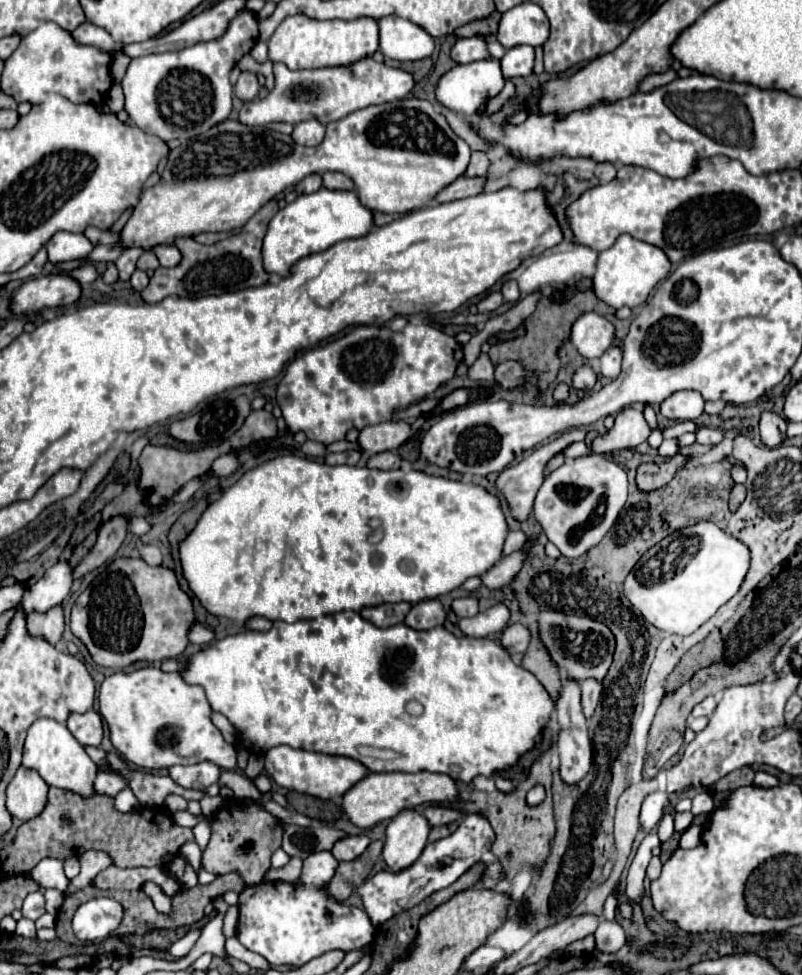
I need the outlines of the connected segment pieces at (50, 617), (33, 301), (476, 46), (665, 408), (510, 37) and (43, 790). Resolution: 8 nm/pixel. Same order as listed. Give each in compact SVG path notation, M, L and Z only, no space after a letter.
M52 607L46 613L36 613L32 611L28 615L28 631L30 635L36 637L44 637L48 643L56 645L56 641L62 637L64 631L64 615L62 615L62 607Z
M46 275L28 279L12 297L12 313L38 313L42 309L70 307L80 297L80 285L68 275Z
M470 37L470 39L458 39L452 47L452 59L456 63L472 63L478 59L488 59L488 47L482 37Z
M676 391L662 401L660 411L672 421L692 421L704 413L704 399L698 391Z
M522 3L502 13L498 41L510 49L516 45L540 47L550 35L550 25L544 11L536 3Z
M20 767L12 783L8 785L6 795L8 795L8 801L6 801L8 811L18 819L28 821L42 813L46 805L48 785L34 769Z

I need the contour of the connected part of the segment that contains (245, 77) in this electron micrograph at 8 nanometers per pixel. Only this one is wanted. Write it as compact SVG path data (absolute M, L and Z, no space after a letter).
M244 71L238 77L236 85L234 85L234 95L240 101L252 101L252 99L256 99L256 95L258 95L258 79L256 79L256 75L250 73L250 71Z

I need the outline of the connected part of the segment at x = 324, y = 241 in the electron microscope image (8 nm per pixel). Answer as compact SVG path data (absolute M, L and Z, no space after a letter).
M326 187L310 195L300 195L272 217L262 245L262 259L268 273L288 275L290 267L312 253L326 251L342 239L362 237L372 229L372 211L362 207L354 191L330 191Z

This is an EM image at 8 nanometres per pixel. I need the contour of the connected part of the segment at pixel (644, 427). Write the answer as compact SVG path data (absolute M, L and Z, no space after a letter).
M626 407L616 415L614 427L594 439L592 443L592 453L608 453L616 449L632 449L640 443L644 443L650 435L650 427L642 415L642 411L634 407Z

